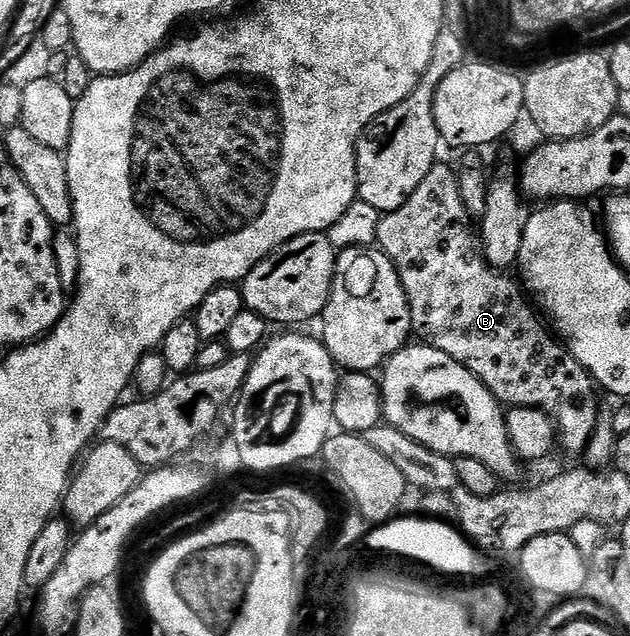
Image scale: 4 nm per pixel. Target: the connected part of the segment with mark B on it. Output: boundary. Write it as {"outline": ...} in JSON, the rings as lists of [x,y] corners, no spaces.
{"outline":[[[437,162],[430,170],[430,174],[426,174],[426,178],[422,178],[422,186],[418,186],[418,190],[414,190],[414,194],[410,194],[410,198],[398,210],[386,212],[381,215],[378,234],[376,235],[376,244],[379,251],[383,252],[386,258],[390,258],[390,262],[394,266],[394,270],[398,270],[398,278],[402,282],[402,290],[406,290],[406,298],[410,306],[410,314],[412,315],[413,333],[427,347],[434,350],[442,350],[442,354],[450,354],[450,358],[454,358],[454,362],[458,362],[462,366],[466,366],[466,370],[470,370],[470,374],[474,374],[484,383],[486,390],[490,390],[490,394],[499,397],[503,392],[516,392],[510,401],[511,407],[514,408],[536,408],[539,412],[545,412],[553,422],[558,437],[559,447],[564,447],[572,456],[579,457],[588,448],[590,438],[596,429],[596,423],[601,420],[602,412],[600,412],[600,404],[596,401],[596,396],[592,391],[597,391],[598,385],[593,376],[586,371],[568,352],[565,345],[546,327],[545,321],[534,311],[533,305],[530,303],[529,297],[523,287],[517,281],[512,281],[511,275],[505,274],[503,271],[491,268],[484,257],[484,249],[480,243],[477,229],[474,227],[474,221],[469,216],[466,206],[462,202],[462,194],[458,190],[458,176],[455,171],[444,165],[444,162]]]}

